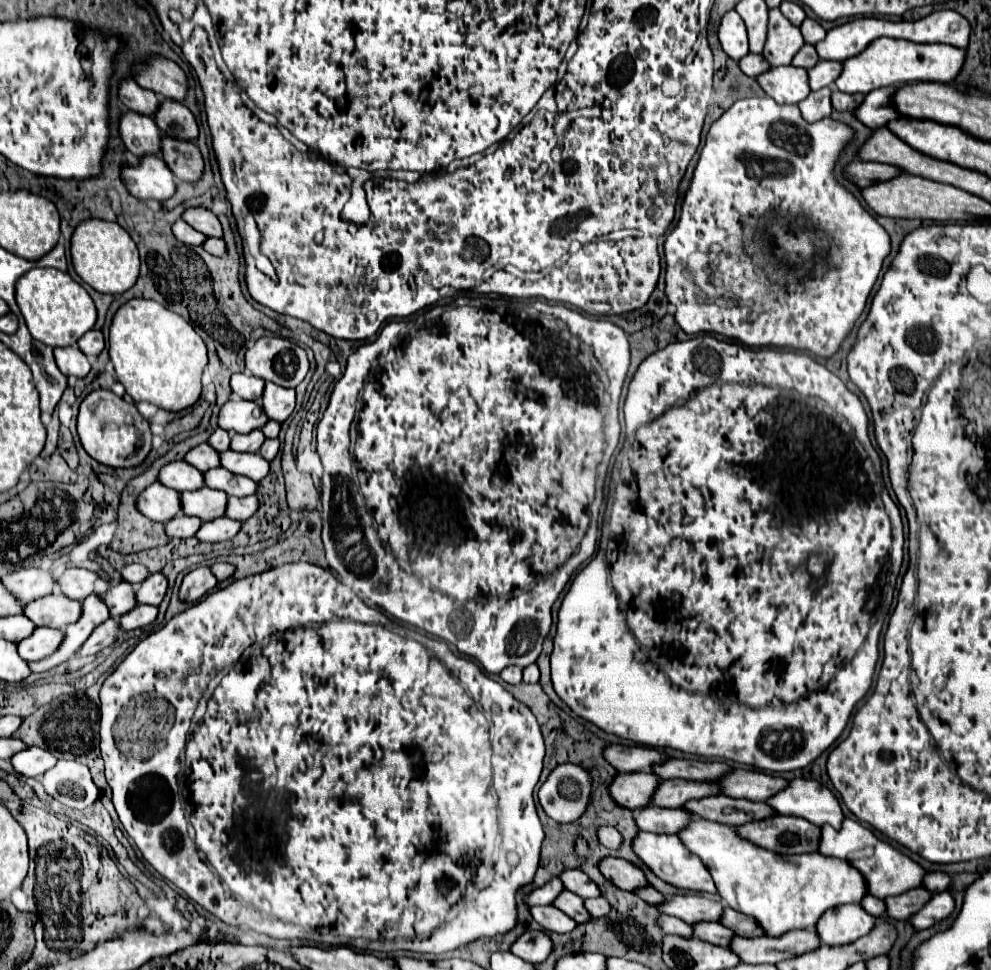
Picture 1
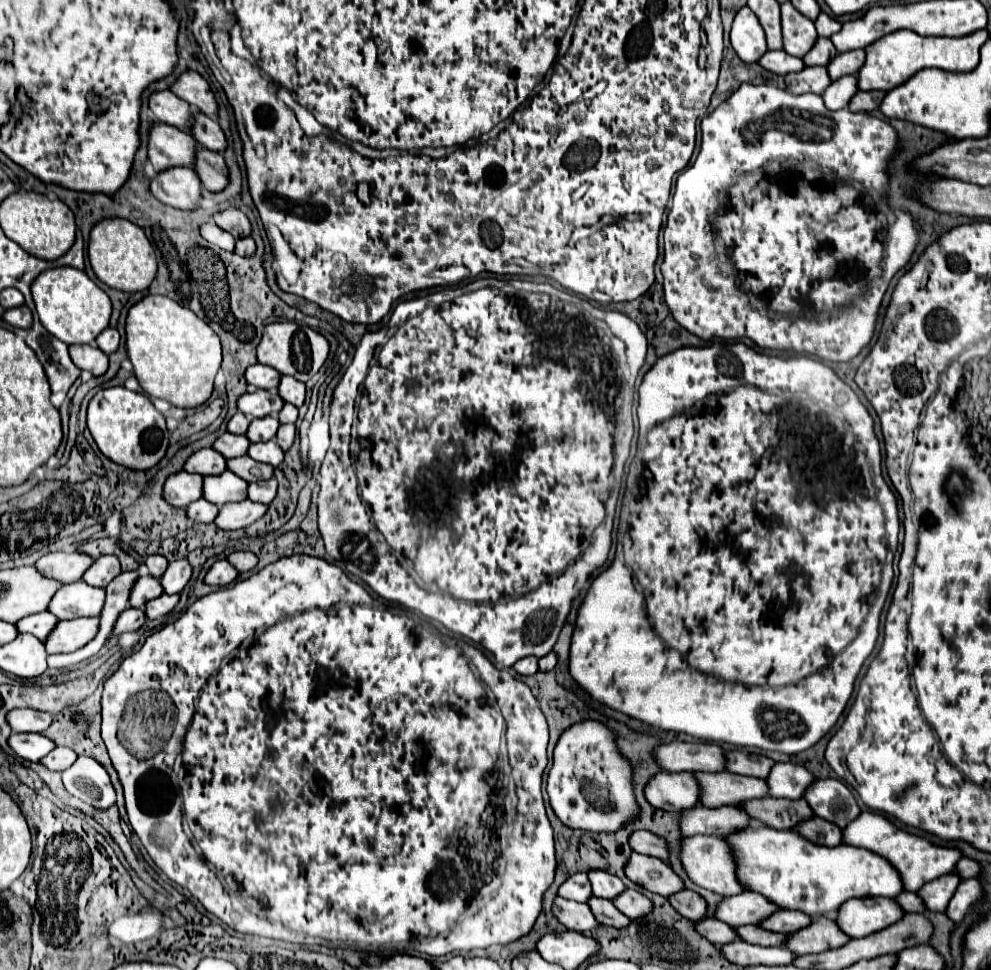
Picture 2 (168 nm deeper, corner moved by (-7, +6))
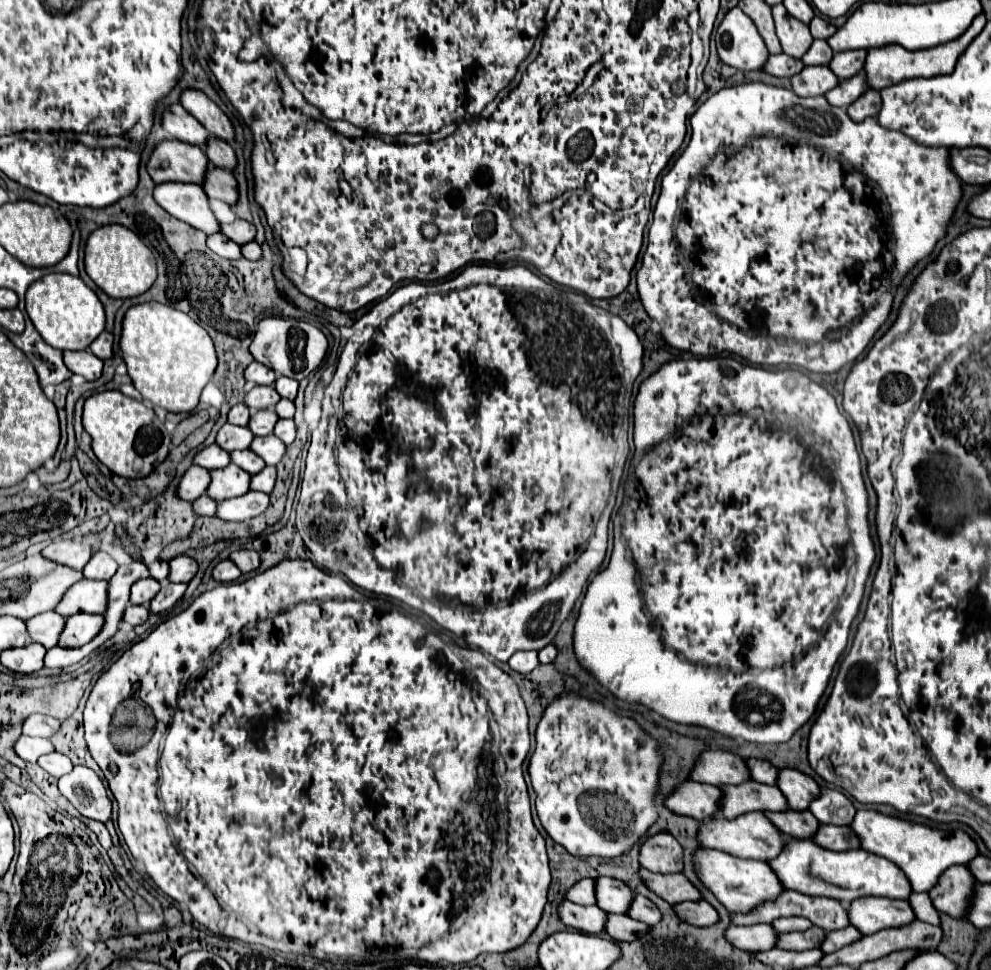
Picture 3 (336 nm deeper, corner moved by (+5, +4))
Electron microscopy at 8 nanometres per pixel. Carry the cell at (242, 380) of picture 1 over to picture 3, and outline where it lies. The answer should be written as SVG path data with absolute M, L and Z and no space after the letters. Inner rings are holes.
M253 361L253 363L245 369L243 375L245 375L247 381L253 381L253 383L257 383L257 385L273 385L273 383L275 383L275 373L273 373L269 367L265 367L265 365L257 363L257 361Z

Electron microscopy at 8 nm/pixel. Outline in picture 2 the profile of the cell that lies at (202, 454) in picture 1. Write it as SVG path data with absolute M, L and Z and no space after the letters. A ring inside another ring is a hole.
M223 433L215 443L213 449L221 451L221 455L225 455L227 459L245 455L249 449L251 441L247 439L247 435L233 435L233 433Z

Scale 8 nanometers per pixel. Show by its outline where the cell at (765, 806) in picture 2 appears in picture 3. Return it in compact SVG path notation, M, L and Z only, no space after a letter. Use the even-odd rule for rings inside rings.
M787 809L787 813L765 813L765 815L781 833L795 839L809 839L819 827L819 821L809 811Z

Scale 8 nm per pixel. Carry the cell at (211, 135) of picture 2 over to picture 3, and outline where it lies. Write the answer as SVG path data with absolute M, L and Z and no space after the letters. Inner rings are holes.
M211 137L211 141L207 141L205 155L215 167L221 167L221 169L233 169L237 163L231 145L223 139L217 139L217 137Z

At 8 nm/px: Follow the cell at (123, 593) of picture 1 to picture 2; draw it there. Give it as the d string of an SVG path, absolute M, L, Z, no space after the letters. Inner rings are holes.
M143 573L143 575L139 577L139 583L135 583L135 591L131 593L129 603L131 603L131 607L139 607L139 609L141 609L141 607L145 607L147 601L159 597L161 593L163 593L161 581L155 579L155 577L149 575L149 573Z

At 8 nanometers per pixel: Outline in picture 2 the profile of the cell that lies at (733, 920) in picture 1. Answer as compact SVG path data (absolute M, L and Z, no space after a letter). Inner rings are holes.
M779 911L779 915L771 915L767 923L761 923L761 927L767 927L769 931L781 931L781 933L795 933L807 925L811 925L811 915L805 915L803 911Z

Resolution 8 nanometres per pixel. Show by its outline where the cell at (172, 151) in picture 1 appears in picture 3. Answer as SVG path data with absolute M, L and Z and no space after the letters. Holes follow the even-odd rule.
M209 165L207 177L203 181L203 189L209 199L219 199L229 205L233 205L237 201L237 181L235 181L233 173L227 169Z

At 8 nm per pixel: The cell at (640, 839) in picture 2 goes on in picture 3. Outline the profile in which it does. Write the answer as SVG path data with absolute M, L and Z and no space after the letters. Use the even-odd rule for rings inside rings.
M657 833L641 843L639 863L653 873L679 873L683 869L681 861L683 849L669 833Z

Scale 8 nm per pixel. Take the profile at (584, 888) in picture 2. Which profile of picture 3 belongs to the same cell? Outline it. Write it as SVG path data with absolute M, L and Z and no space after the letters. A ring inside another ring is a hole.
M581 879L565 893L567 901L579 903L579 905L593 905L595 903L595 879Z

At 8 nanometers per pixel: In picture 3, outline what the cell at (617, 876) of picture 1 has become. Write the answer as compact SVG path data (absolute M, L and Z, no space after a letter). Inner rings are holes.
M641 867L639 877L643 877L643 881L647 881L647 889L651 889L655 895L663 897L671 905L681 903L681 901L699 901L701 899L699 891L687 881L687 877L683 873L659 875L659 873L651 873Z

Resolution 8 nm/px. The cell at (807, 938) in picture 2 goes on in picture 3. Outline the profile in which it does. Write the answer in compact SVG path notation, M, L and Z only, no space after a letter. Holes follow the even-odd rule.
M847 927L847 929L841 929L841 931L829 931L827 937L823 939L823 945L819 945L819 949L823 953L833 953L835 949L841 949L853 941L857 941L861 935L855 927Z

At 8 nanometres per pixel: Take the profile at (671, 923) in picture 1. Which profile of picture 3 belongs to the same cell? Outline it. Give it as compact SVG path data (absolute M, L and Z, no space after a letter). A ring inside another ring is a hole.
M731 925L729 929L725 929L725 937L737 949L761 951L761 949L775 947L777 931L771 931L771 929L773 929L771 925L749 925L749 927Z

